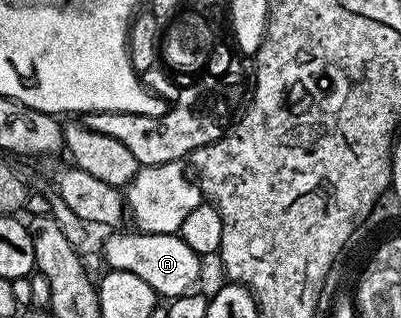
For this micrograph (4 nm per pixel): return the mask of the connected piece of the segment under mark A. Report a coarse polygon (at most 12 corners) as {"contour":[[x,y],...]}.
{"contour":[[175,233],[115,235],[113,271],[137,273],[156,296],[184,294],[200,256]]}

